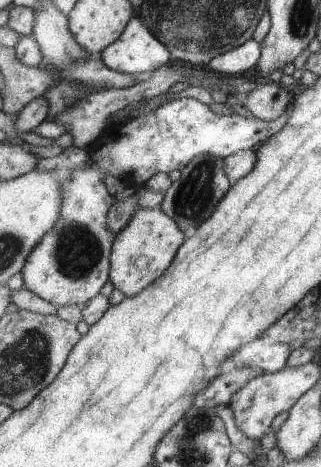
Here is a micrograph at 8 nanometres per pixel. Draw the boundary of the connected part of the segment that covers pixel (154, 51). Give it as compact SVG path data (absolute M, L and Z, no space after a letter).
M132 17L119 40L107 46L99 56L114 71L142 77L172 64L169 48L139 17Z

